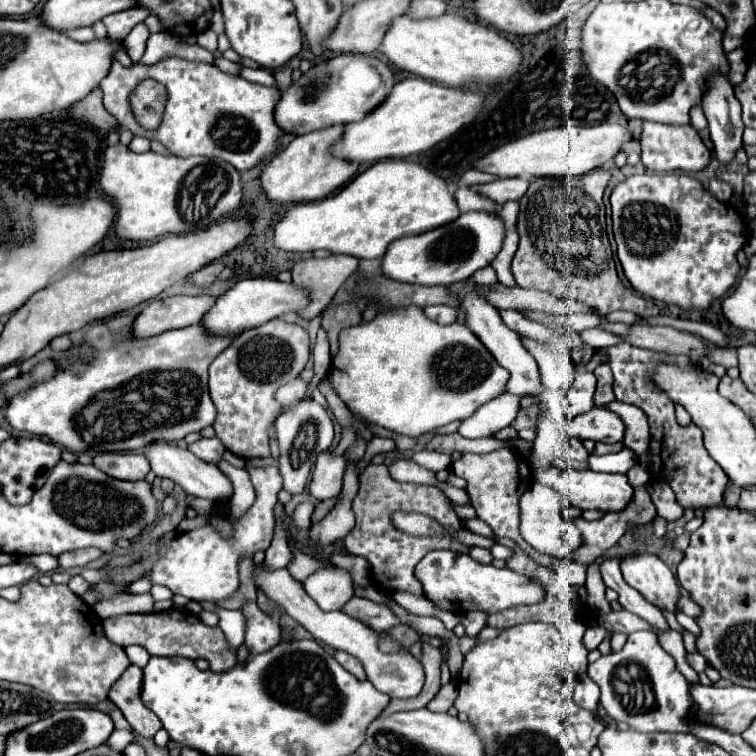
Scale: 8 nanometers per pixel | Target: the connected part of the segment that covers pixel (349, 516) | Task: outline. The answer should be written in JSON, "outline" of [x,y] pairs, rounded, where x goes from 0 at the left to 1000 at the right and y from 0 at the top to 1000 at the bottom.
{"outline":[[[460,610],[452,636],[452,649],[447,655],[447,665],[437,673],[437,679],[413,694],[410,716],[418,724],[431,724],[442,716],[455,713],[466,697],[468,697],[468,676],[466,676],[466,660],[474,652],[474,620],[468,610]]]}

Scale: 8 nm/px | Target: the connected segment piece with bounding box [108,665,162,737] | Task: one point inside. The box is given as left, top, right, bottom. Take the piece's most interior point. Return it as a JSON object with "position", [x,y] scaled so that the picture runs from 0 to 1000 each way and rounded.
{"position":[165,918]}

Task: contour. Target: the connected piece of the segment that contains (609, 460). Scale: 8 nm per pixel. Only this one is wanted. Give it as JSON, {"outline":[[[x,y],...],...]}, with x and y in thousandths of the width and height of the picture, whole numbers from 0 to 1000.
{"outline":[[[823,594],[820,599],[804,599],[804,602],[780,602],[778,615],[783,623],[796,626],[828,626],[836,615],[841,615],[841,602],[833,594]]]}

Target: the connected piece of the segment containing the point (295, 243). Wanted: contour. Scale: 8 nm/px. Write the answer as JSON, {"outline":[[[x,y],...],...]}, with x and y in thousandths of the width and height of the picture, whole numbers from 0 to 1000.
{"outline":[[[534,210],[500,213],[444,258],[389,271],[362,303],[362,324],[384,335],[431,329],[474,343],[508,340],[521,316],[558,311],[606,290],[608,276],[590,239],[573,225]]]}

